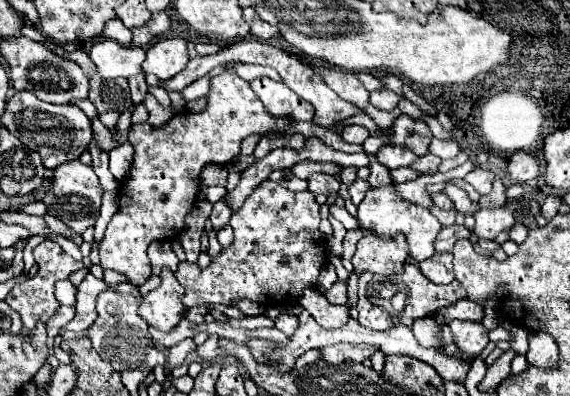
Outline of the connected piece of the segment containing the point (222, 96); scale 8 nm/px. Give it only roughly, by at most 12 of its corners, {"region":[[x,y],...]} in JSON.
{"region":[[210,80],[202,112],[132,124],[130,174],[100,266],[134,286],[174,238],[208,162],[254,132],[286,132],[250,82]]}

